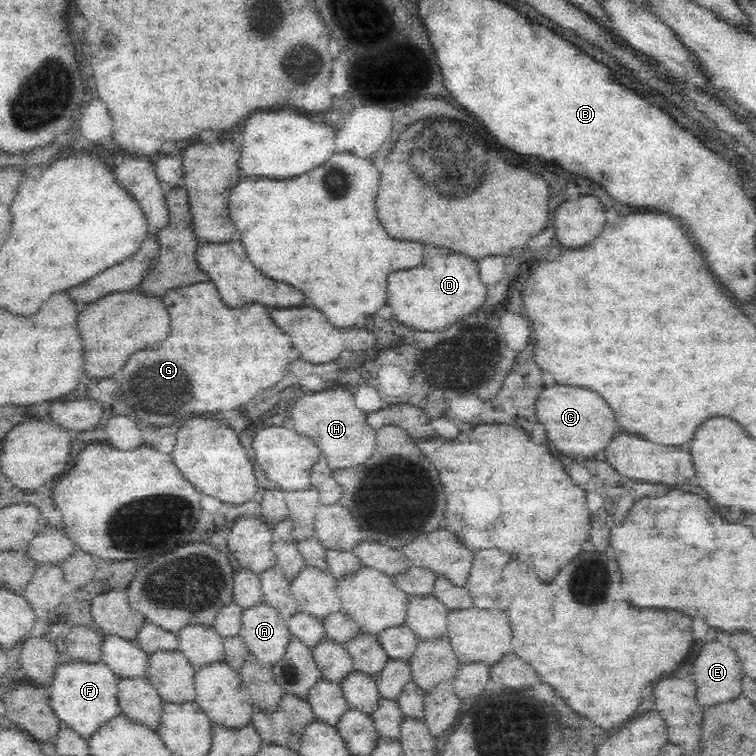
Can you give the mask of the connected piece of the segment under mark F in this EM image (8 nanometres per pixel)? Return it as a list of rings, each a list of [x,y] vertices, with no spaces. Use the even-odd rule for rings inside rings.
[[[69,660],[58,662],[50,684],[46,687],[49,706],[63,726],[70,727],[80,738],[86,740],[103,722],[120,714],[115,699],[116,676],[107,664]]]

